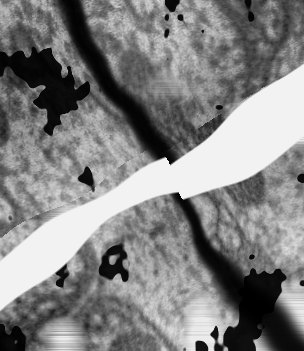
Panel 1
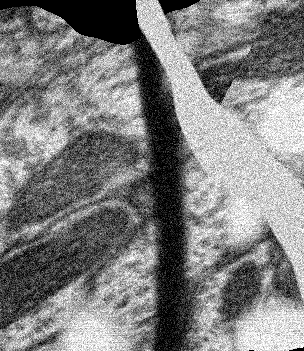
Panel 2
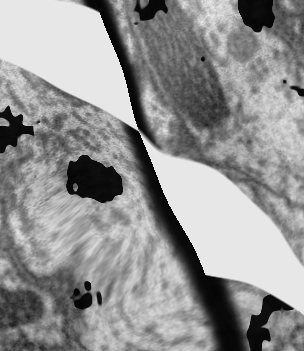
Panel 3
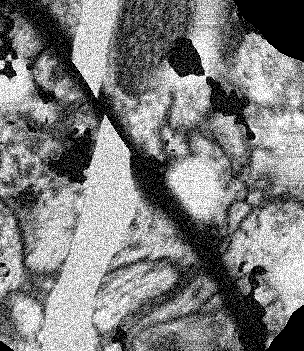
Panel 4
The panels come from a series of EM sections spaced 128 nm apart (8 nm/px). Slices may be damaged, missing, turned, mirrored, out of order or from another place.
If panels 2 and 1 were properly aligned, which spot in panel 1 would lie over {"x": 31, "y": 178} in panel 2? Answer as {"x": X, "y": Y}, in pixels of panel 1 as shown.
{"x": 153, "y": 61}

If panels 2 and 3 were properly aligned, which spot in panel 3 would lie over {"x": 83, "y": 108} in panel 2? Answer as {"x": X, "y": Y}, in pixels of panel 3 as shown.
{"x": 271, "y": 122}

